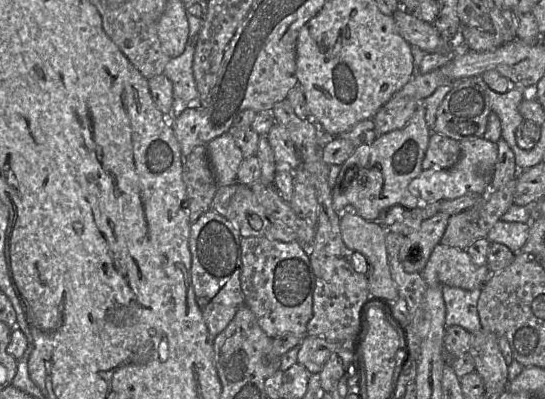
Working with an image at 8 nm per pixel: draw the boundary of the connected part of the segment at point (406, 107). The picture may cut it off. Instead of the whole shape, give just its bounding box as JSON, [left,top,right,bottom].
[372,96,419,137]

